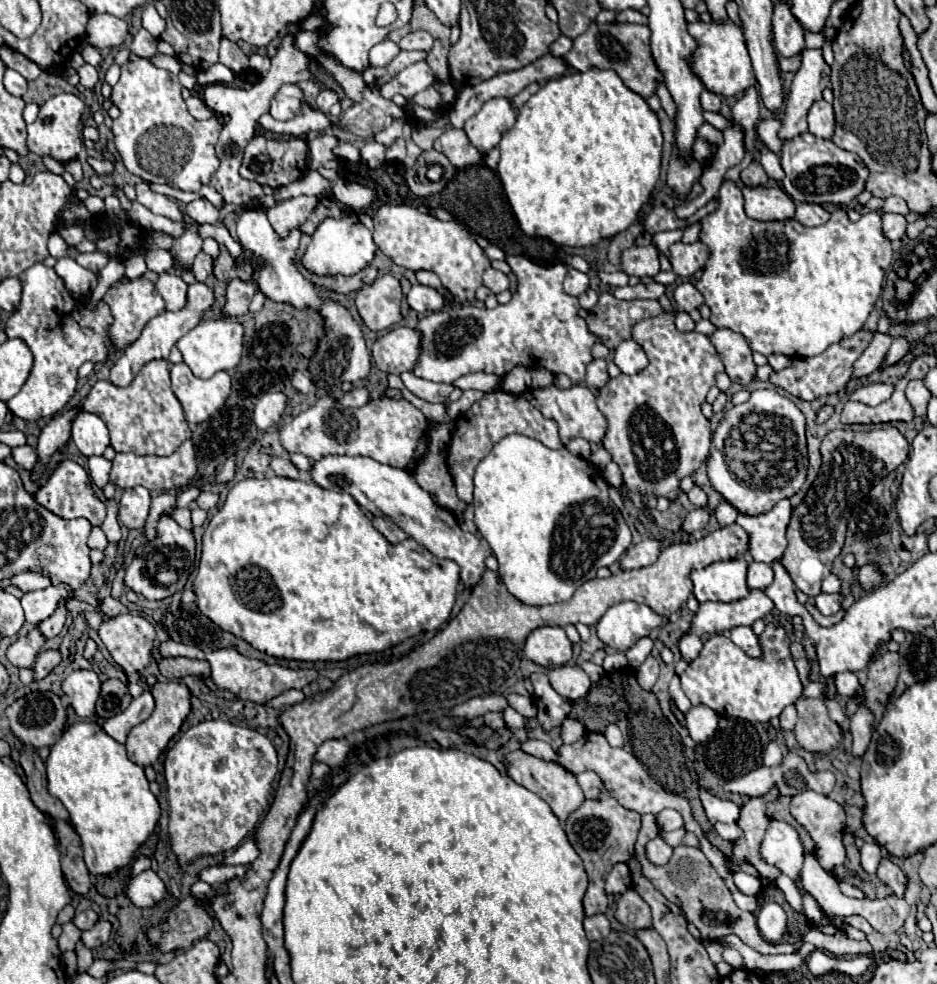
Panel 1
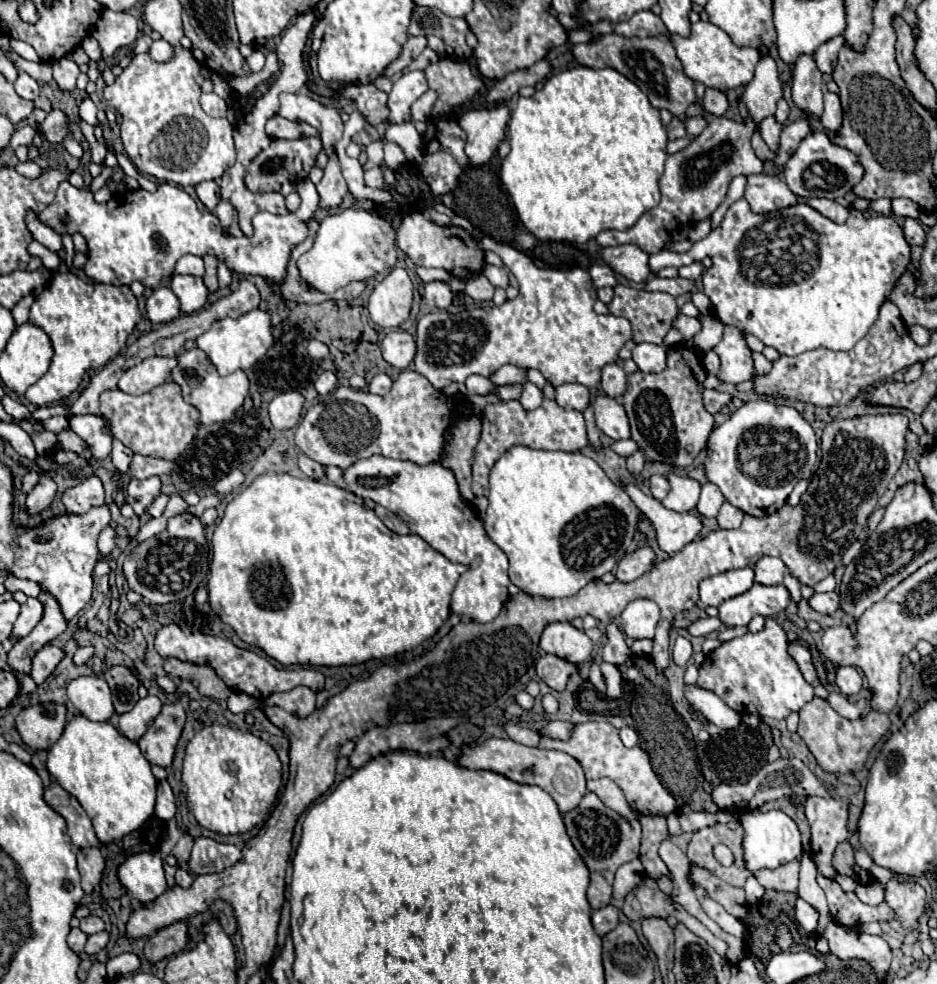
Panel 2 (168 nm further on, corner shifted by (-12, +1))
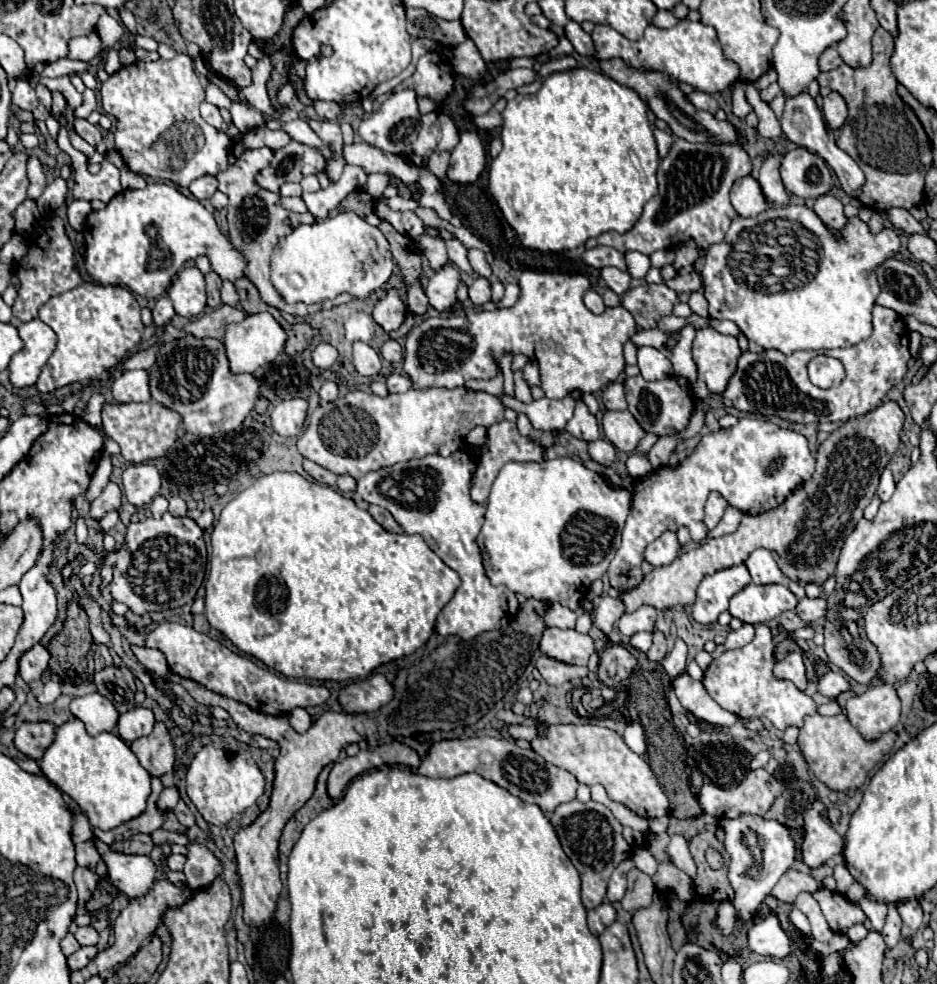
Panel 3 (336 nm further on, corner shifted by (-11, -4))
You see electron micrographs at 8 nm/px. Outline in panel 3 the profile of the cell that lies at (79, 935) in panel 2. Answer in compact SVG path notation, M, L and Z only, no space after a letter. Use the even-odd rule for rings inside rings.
M68 932L68 934L62 938L60 948L62 948L64 956L70 956L70 954L74 954L74 952L80 948L80 944L78 944L78 942L76 942L76 938L74 938L74 936Z

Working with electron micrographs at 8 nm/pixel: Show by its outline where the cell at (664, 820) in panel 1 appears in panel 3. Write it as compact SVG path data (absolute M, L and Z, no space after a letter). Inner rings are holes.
M676 834L676 836L670 838L670 844L668 844L668 848L666 848L666 854L670 856L670 862L672 862L676 868L684 870L690 878L694 878L696 864L694 864L694 860L692 860L690 852L688 852L688 842L686 842L682 836Z

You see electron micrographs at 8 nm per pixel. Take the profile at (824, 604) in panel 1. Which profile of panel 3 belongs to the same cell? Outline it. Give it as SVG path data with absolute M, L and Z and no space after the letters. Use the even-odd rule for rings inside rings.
M802 598L794 610L806 624L814 624L826 616L826 600L824 598Z

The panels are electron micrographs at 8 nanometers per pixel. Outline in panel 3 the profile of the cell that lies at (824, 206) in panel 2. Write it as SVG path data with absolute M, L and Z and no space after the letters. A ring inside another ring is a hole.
M832 194L820 196L820 198L816 200L816 204L814 204L814 212L818 214L818 218L820 218L824 224L828 224L828 226L832 226L832 228L836 228L836 230L844 228L846 220L848 220L848 218L844 216L842 202L840 202L838 198L834 198Z

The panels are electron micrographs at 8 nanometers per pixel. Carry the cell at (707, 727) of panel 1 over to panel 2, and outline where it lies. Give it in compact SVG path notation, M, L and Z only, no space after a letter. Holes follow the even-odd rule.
M685 687L685 697L709 723L721 729L735 729L741 723L741 715L727 707L713 691L703 691L701 687Z

